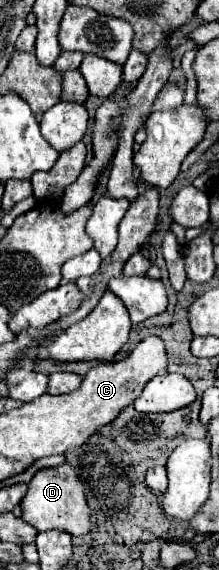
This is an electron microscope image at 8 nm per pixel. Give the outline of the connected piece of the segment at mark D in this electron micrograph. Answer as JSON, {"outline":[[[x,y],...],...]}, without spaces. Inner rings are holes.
{"outline":[[[68,463],[40,469],[28,483],[28,491],[20,507],[22,507],[22,519],[32,527],[36,527],[38,531],[64,529],[70,535],[84,535],[90,531],[90,507],[86,503],[82,481],[76,469]]]}

